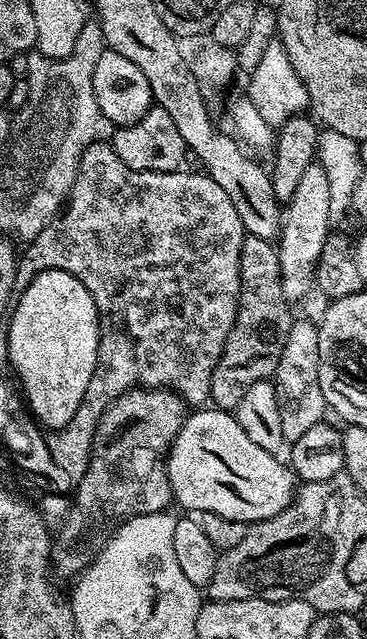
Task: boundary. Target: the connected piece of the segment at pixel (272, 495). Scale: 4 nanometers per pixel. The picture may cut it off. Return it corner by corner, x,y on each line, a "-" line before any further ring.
215,407
197,408
185,416
184,426
168,450
168,478
175,504
180,504
184,511
214,511
214,515
222,515
222,519
238,519
249,523
270,519
291,505
298,488
296,474
280,459
277,454
262,451
258,443
253,443
246,436
246,431
238,427
231,412

